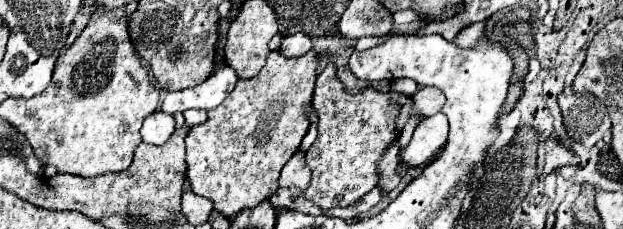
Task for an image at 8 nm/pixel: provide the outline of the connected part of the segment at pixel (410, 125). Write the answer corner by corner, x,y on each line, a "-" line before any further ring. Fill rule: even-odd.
420,88
420,90
412,96
412,102
414,102
414,104
412,104
410,120
406,122
406,126
404,126
404,130
402,130
400,138
398,138
400,148
406,146
408,138
412,138
412,132
414,132
414,128
418,126
418,122
420,122
422,118
428,118
428,116
432,116
432,114
436,114
436,112
442,110
446,98
444,98
444,92
438,90
438,88

